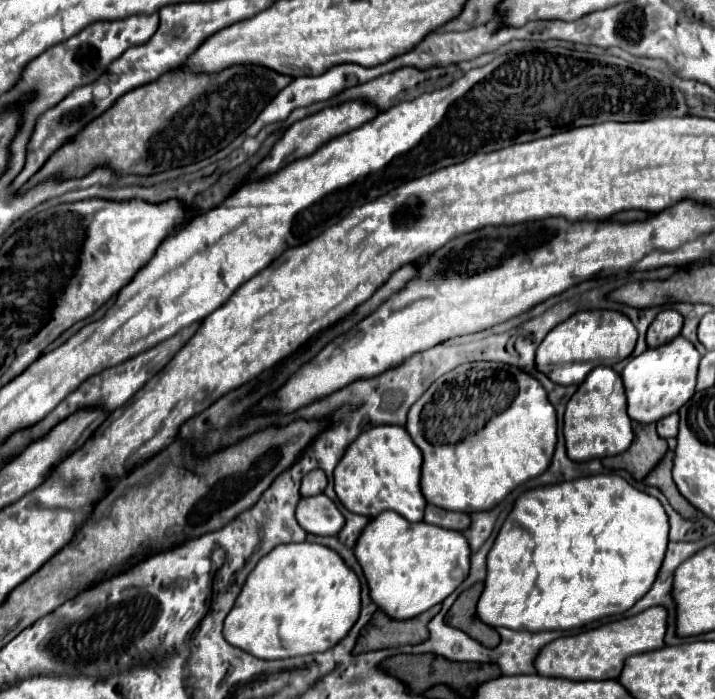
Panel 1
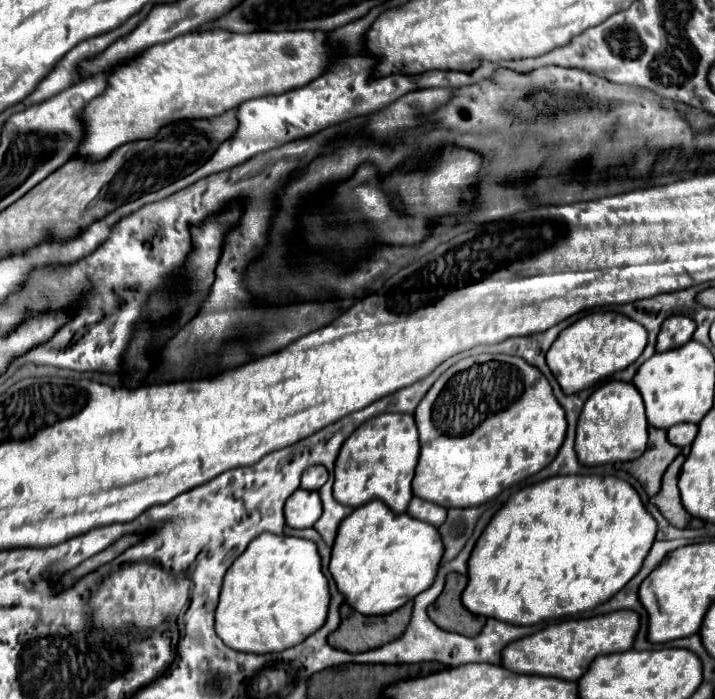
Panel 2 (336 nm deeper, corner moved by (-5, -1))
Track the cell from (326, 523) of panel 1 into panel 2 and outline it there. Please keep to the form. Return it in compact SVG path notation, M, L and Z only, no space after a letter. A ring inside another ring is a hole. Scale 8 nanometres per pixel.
M297 490L289 496L285 504L285 520L291 528L313 528L313 524L321 518L323 504L317 492Z

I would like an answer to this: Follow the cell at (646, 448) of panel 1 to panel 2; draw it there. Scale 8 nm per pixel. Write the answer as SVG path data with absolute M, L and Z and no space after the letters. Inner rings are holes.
M653 426L649 428L649 440L651 442L647 444L647 450L643 452L643 456L639 456L633 462L623 462L621 468L631 476L635 476L643 484L649 496L655 496L659 492L663 472L681 450L669 444L665 430L657 430Z

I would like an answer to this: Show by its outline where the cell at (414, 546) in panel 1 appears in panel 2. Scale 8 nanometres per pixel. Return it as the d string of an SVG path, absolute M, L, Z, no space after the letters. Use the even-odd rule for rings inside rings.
M369 502L341 522L329 570L349 606L365 616L379 616L395 612L425 592L437 576L443 552L445 546L437 528L409 514L389 512L381 502Z

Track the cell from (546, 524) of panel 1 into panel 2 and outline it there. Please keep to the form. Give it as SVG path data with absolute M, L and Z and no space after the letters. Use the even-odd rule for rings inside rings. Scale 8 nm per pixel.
M553 476L553 478L547 478L547 480L537 482L533 486L525 486L519 492L509 496L509 500L491 518L491 522L483 530L481 538L477 540L475 550L469 558L469 584L463 590L463 604L473 614L495 618L495 620L517 624L517 626L533 626L539 622L549 622L553 618L559 620L559 618L567 618L573 614L593 610L599 604L611 600L641 570L641 564L643 564L645 556L649 554L649 548L653 546L655 534L657 534L657 522L645 510L637 490L621 478L615 478L615 476Z

